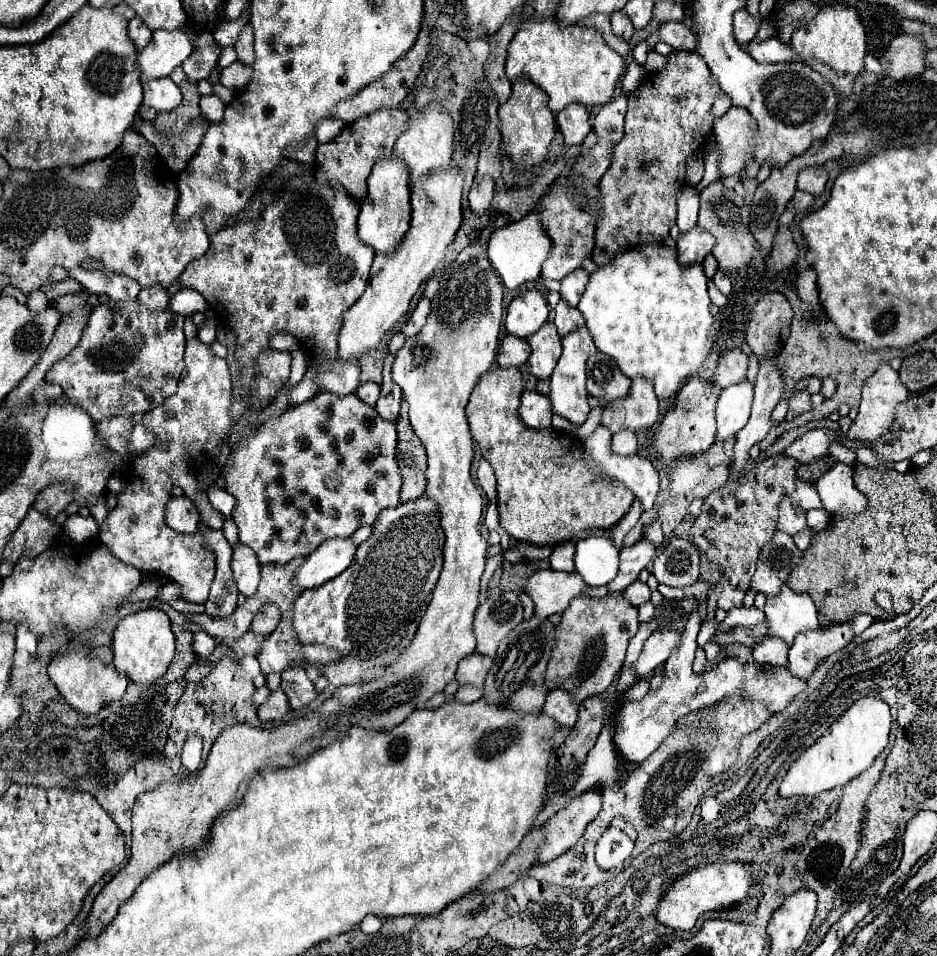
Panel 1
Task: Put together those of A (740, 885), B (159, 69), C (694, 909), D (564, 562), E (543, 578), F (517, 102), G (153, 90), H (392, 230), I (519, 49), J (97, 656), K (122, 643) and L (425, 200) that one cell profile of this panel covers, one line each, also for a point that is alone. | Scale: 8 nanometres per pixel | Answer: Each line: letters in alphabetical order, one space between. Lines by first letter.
A C
B
D
E
F
G
H
I
J
K
L

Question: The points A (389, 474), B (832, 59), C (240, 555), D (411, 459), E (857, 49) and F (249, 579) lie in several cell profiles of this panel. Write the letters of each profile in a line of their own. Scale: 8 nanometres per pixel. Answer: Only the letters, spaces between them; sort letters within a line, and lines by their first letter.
A
B E
C F
D

